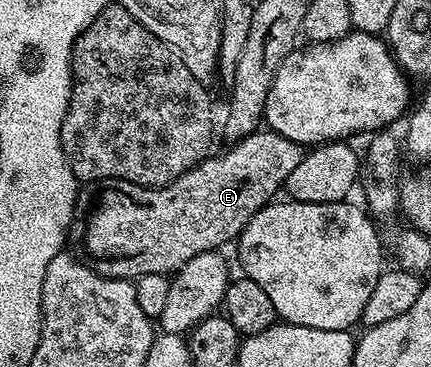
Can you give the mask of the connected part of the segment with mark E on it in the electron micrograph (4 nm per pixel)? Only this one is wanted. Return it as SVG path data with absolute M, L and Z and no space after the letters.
M257 130L242 137L242 139L235 141L225 152L220 152L209 155L207 158L200 161L190 170L186 170L186 174L182 174L174 182L170 182L161 188L147 188L141 184L134 182L126 182L125 180L106 180L103 182L96 182L91 185L92 188L88 192L88 208L92 213L89 216L81 215L79 218L73 219L70 229L71 239L84 240L84 248L88 251L86 255L86 263L89 268L94 269L98 274L109 276L110 278L118 278L119 280L132 280L142 274L162 274L168 276L169 274L176 273L180 267L186 265L190 258L195 255L202 254L203 252L215 252L223 249L223 244L239 241L242 230L250 222L250 218L254 218L254 214L258 210L262 210L273 199L272 196L277 191L278 193L283 189L286 178L290 178L294 166L298 166L298 162L302 162L304 153L306 151L305 145L295 144L290 142L290 138L282 138L282 134L273 132L271 130Z

